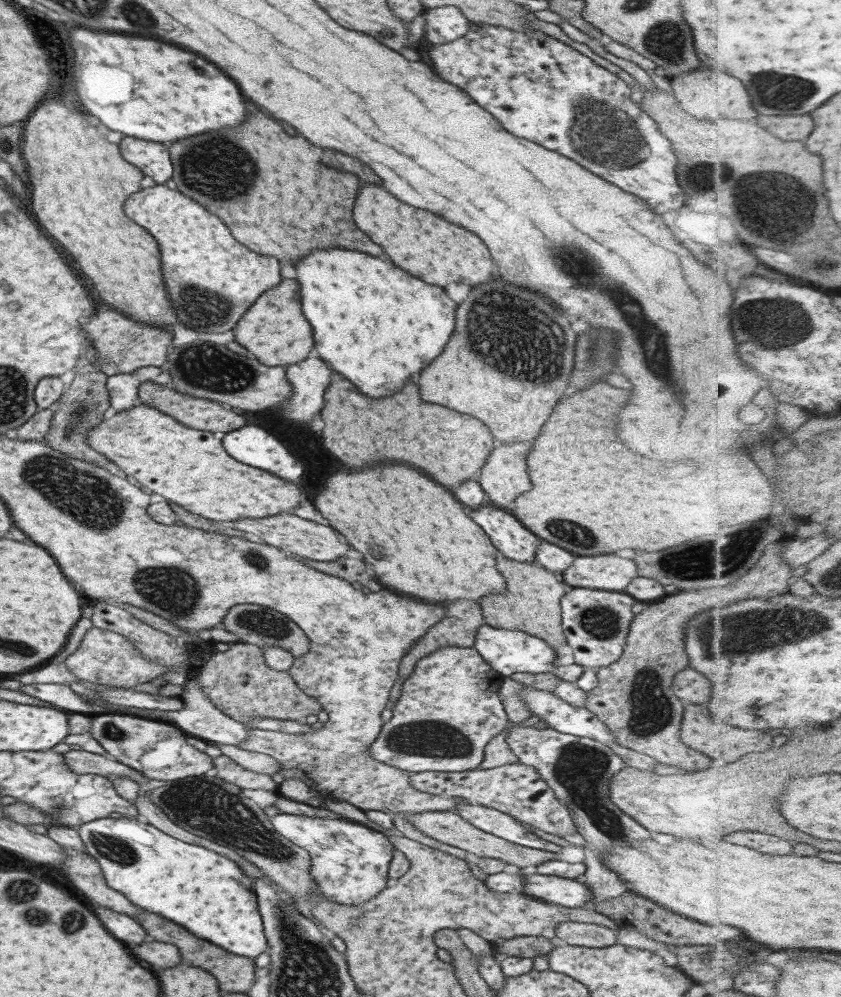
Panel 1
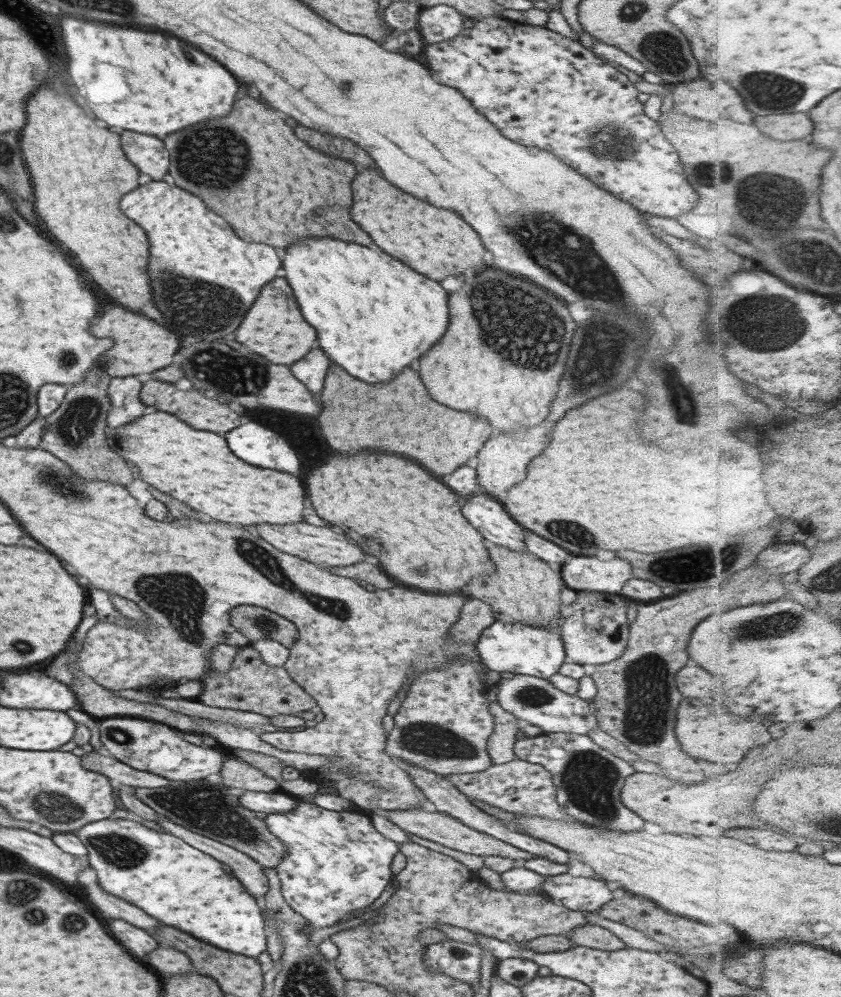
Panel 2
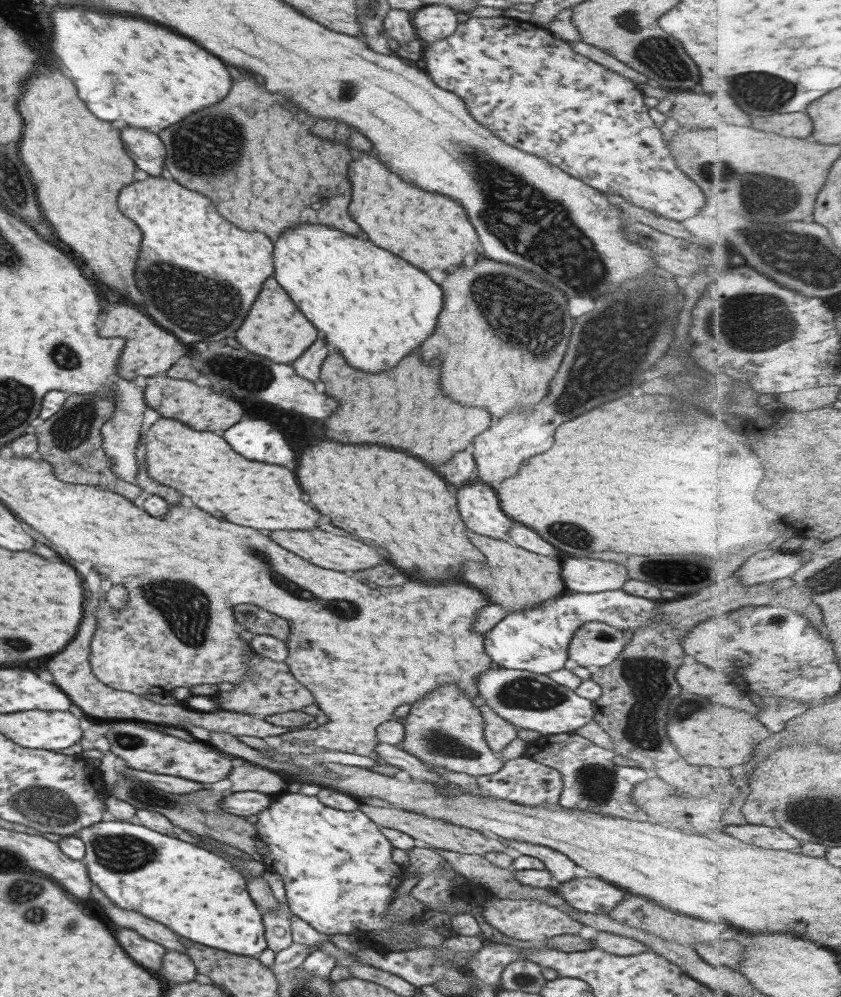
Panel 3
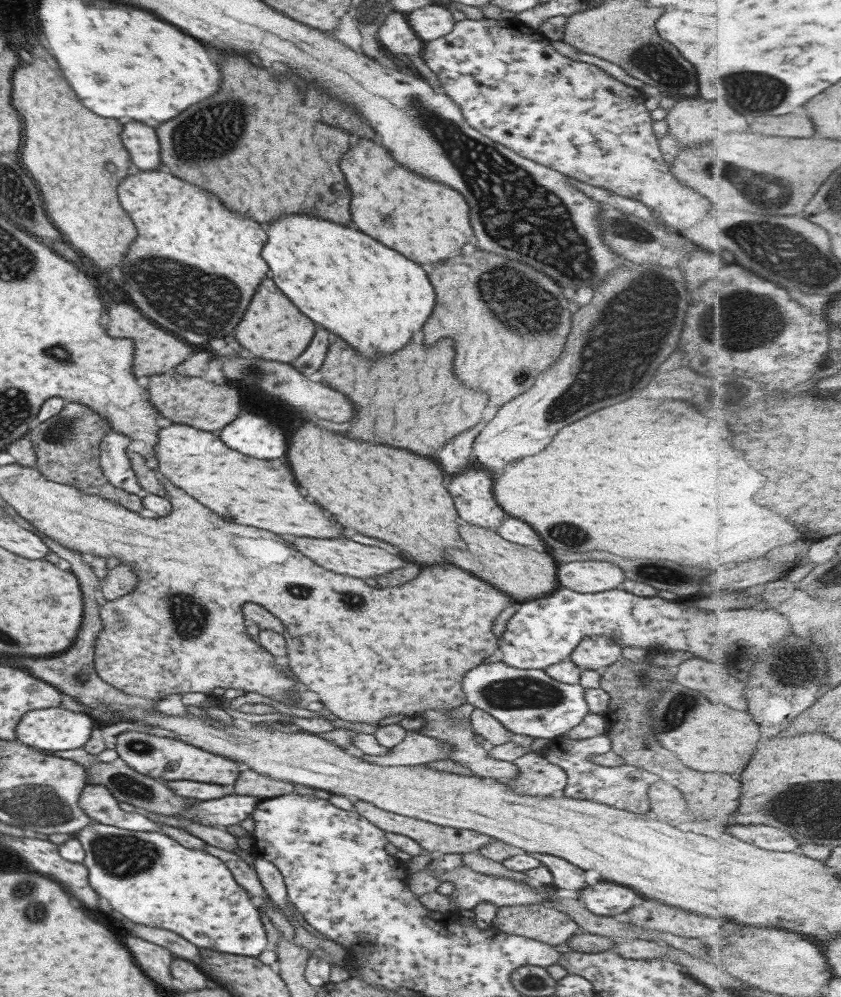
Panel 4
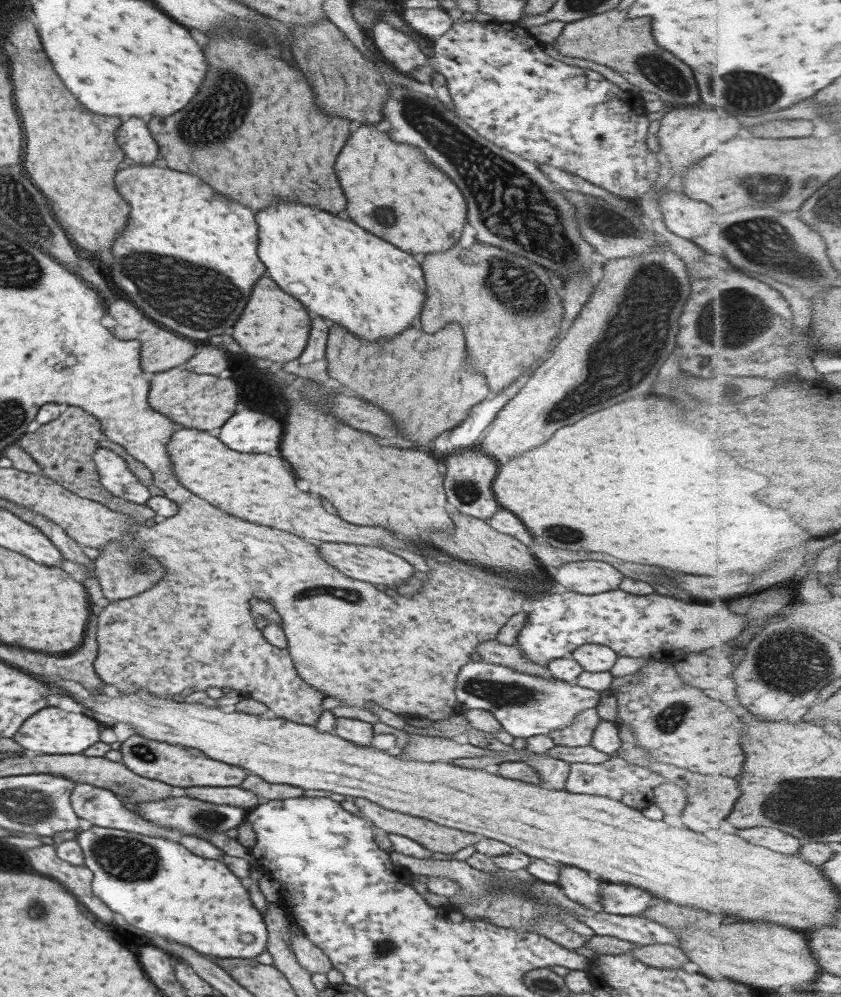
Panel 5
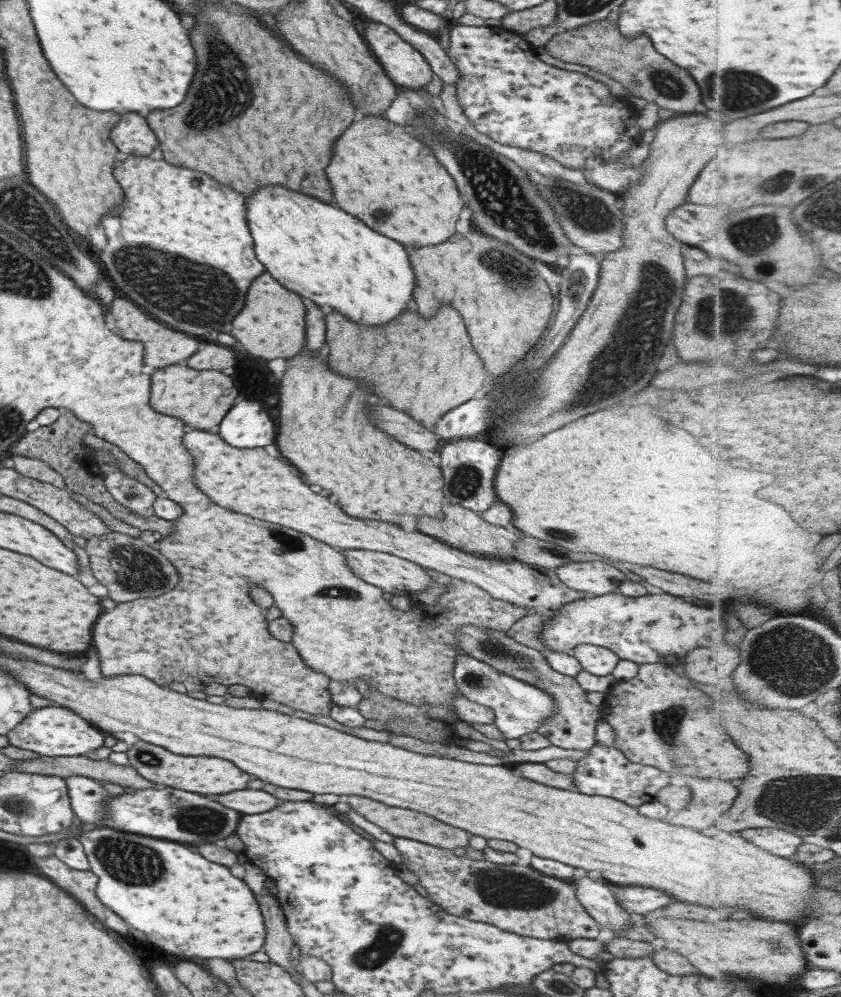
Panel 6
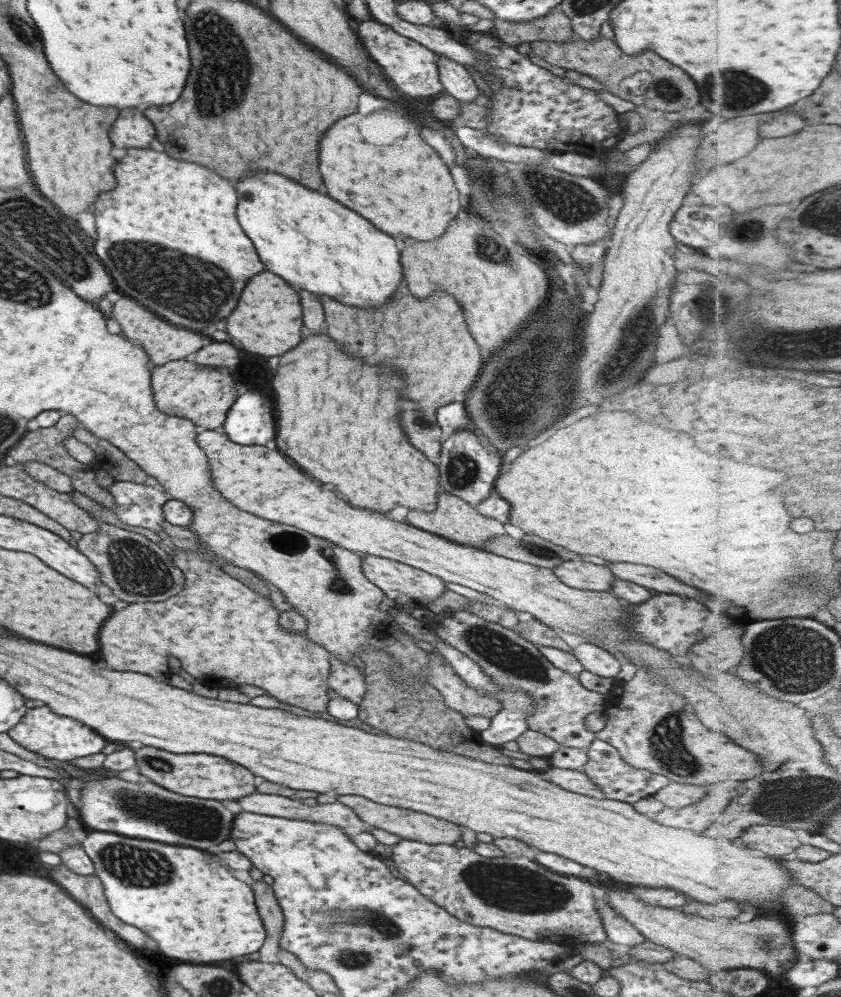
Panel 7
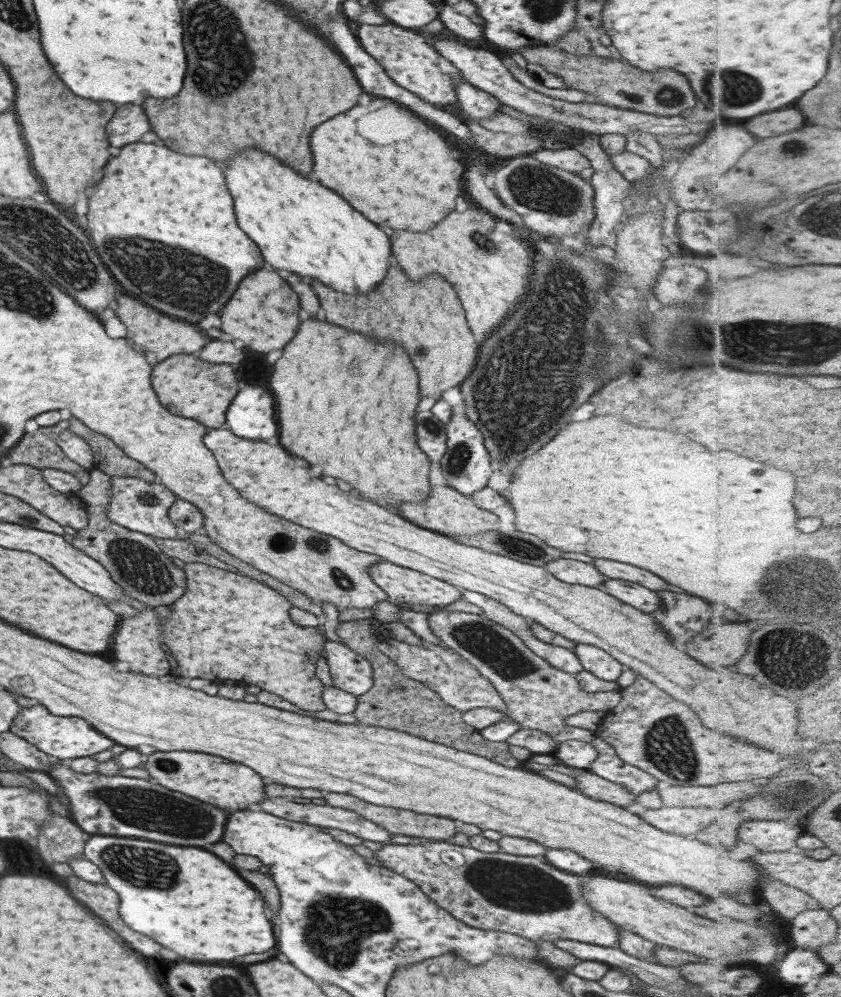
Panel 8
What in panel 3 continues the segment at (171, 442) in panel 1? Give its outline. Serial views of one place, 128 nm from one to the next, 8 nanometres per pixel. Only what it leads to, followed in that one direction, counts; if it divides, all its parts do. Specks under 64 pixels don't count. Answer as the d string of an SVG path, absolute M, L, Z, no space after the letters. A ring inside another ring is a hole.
M159 418L159 420L147 430L147 434L145 434L143 440L145 440L145 442L139 442L139 445L142 443L143 446L141 446L141 448L145 449L144 462L146 464L147 475L159 484L165 484L165 486L171 486L171 488L179 490L181 494L185 494L187 498L191 498L191 502L193 502L197 508L205 510L207 514L211 514L211 516L215 516L215 518L221 518L221 520L227 520L227 522L233 522L233 524L237 524L237 526L249 526L249 528L255 528L255 530L313 530L313 528L317 528L319 514L317 514L313 508L309 508L307 504L301 502L301 498L299 498L301 490L299 490L299 486L297 486L297 482L295 482L293 472L289 472L287 468L281 468L281 466L277 466L277 464L261 464L261 462L245 460L243 456L239 456L237 452L233 452L233 450L223 442L223 438L215 436L213 432L193 432L191 428L187 428L185 424L181 424L181 422L177 422L177 420Z

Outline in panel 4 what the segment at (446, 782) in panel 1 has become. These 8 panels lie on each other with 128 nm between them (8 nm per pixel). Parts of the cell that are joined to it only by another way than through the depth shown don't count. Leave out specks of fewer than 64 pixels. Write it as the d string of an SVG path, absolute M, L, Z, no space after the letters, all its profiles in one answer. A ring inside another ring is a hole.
M537 753L523 754L512 763L517 767L517 774L502 780L511 791L531 796L562 796L566 776L561 767Z

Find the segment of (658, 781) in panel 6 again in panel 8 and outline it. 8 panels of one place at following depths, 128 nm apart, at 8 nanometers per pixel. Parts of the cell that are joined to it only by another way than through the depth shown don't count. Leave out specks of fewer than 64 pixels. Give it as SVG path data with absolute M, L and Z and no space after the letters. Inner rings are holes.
M594 737L589 743L597 752L597 757L587 769L590 773L625 787L635 796L644 790L659 786L660 782L657 782L657 778L621 761L614 749L601 737Z

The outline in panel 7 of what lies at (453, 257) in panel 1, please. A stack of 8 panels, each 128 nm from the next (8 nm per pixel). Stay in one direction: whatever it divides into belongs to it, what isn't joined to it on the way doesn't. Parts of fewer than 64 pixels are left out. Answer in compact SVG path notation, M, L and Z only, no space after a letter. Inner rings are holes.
M399 108L379 110L367 116L359 116L355 112L339 118L323 132L319 140L319 174L327 188L327 196L333 196L337 202L363 216L385 234L415 240L431 240L441 236L445 224L459 210L459 198L447 166L441 162L437 152L421 140L419 134L421 126L409 120Z

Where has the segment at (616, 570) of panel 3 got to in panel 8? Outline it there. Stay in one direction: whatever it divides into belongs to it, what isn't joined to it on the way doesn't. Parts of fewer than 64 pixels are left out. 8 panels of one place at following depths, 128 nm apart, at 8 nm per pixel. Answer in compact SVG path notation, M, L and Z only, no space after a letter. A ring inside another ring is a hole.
M559 556L557 559L545 563L543 567L557 580L567 584L599 588L606 580L606 577L601 572L597 572L593 565Z

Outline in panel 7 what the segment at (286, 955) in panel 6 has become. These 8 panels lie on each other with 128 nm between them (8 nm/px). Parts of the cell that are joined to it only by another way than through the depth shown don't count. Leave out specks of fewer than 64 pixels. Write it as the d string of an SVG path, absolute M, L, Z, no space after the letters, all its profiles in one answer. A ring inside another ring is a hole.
M253 882L249 884L253 888L253 894L255 894L255 904L257 904L257 912L263 920L263 926L267 930L267 936L273 936L277 938L279 932L281 932L281 922L283 922L283 916L281 916L281 910L275 902L275 896L271 892L271 888L263 882Z

